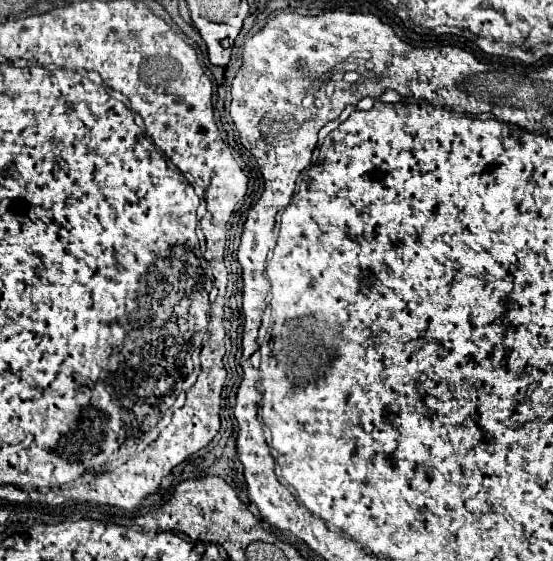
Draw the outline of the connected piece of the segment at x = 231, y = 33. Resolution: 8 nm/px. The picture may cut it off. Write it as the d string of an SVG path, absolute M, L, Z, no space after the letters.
M191 12L191 18L193 18L193 24L199 30L203 42L207 44L207 54L209 54L211 64L227 66L229 56L231 56L231 44L235 40L235 36L239 34L239 26L235 26L235 22L217 24L197 12Z

